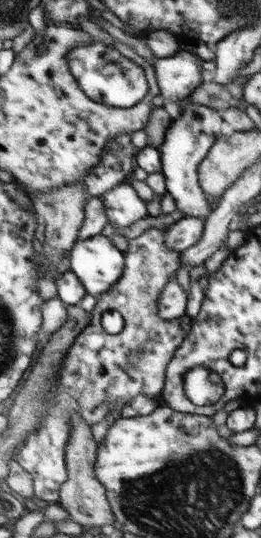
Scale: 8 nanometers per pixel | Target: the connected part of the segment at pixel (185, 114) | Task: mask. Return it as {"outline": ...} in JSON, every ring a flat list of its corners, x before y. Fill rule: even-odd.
{"outline":[[189,102,183,111,178,113,178,117,173,119,172,125,166,131,164,143,158,149,167,191,176,201,178,211,184,213,184,218,206,219,213,212,212,203,208,203,204,190,200,189,201,185,198,185,200,176,198,171,201,161,211,151,218,135,220,135,220,125,222,125,222,119,216,111,212,111,212,107,194,105]]}

